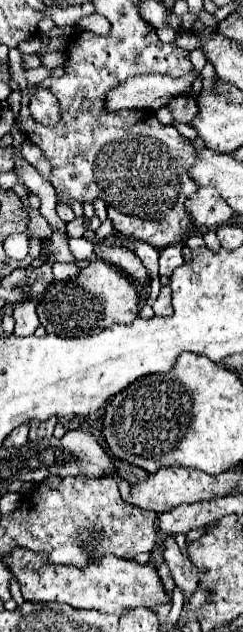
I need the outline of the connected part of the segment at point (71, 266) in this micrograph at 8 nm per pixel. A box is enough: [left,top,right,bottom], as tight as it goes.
[52,263,80,279]

